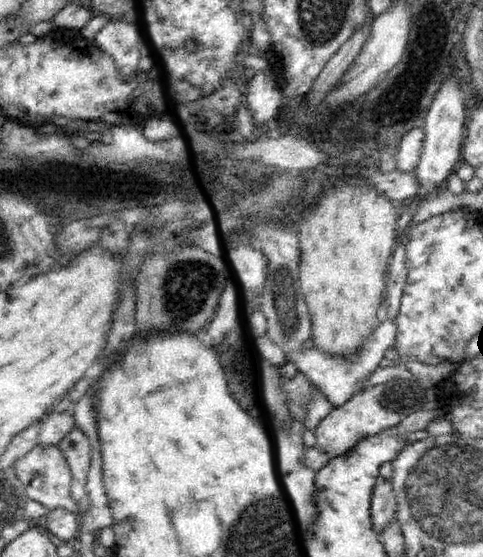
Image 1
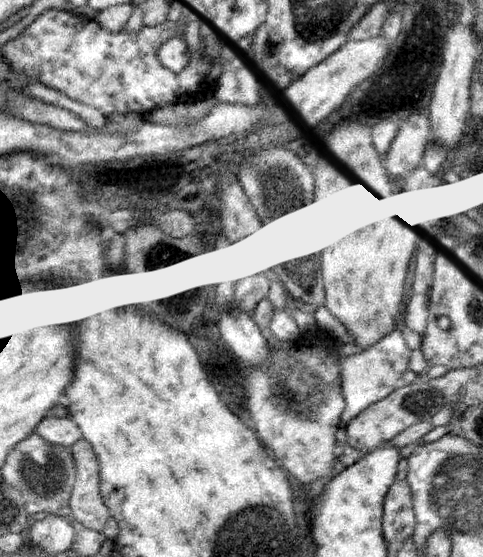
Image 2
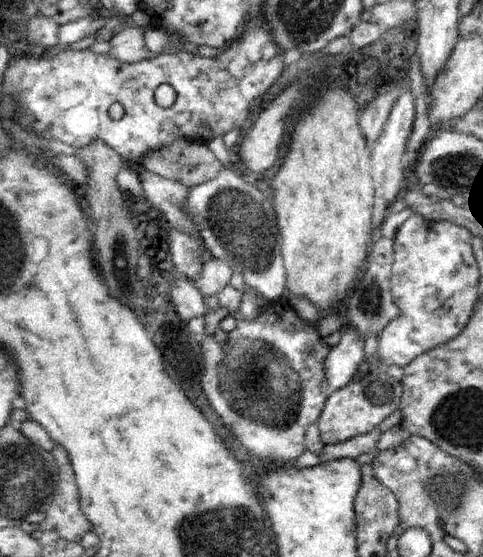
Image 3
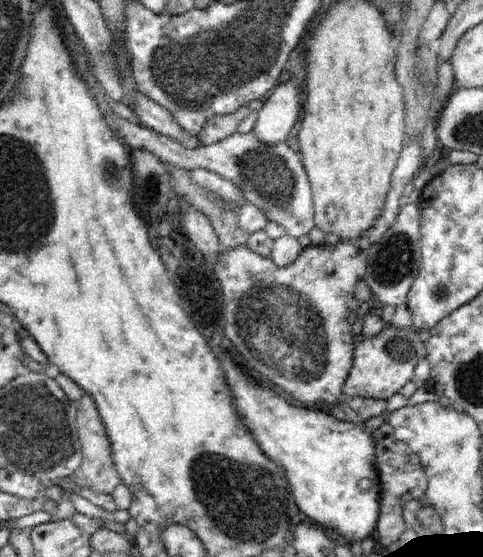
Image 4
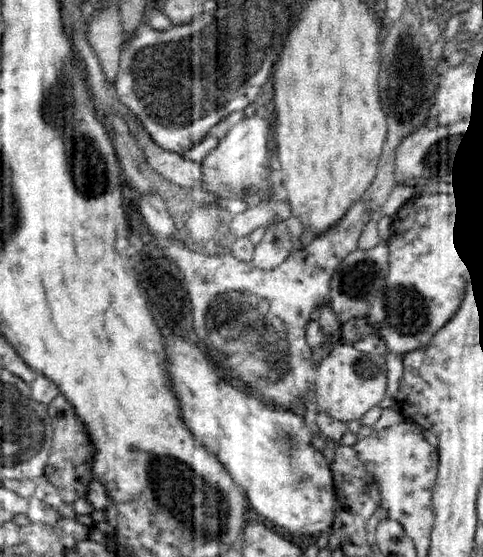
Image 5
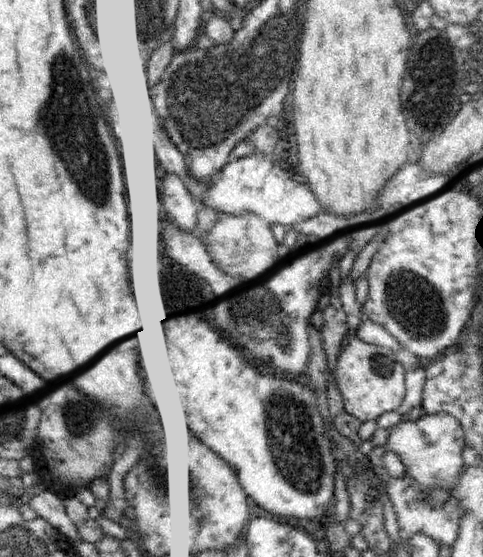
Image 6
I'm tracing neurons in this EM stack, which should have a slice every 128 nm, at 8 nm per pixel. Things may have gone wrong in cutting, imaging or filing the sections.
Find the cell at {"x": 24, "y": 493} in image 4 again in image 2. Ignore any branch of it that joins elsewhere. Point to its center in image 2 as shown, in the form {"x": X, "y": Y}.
{"x": 53, "y": 536}

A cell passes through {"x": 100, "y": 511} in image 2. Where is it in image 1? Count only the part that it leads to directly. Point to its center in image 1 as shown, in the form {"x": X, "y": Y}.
{"x": 76, "y": 445}

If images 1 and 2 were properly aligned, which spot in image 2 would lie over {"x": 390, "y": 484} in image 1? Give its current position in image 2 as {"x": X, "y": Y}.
{"x": 408, "y": 482}

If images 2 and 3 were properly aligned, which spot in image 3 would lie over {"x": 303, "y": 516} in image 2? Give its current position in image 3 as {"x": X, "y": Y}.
{"x": 277, "y": 516}

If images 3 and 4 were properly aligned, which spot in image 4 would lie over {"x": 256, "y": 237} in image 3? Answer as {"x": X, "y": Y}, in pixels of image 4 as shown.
{"x": 286, "y": 193}

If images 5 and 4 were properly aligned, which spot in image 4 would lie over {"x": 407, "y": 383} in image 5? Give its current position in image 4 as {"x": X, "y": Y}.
{"x": 437, "y": 360}

